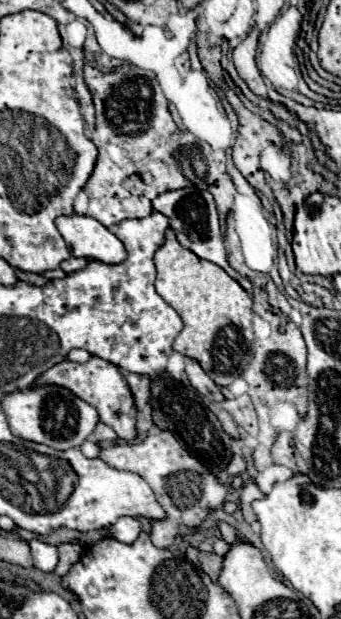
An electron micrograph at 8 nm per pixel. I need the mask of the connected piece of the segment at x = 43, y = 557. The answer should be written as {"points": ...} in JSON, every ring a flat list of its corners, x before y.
{"points":[[37,539,37,553,33,553,35,559,35,567,55,567,57,565,57,547,45,545,43,541]]}

